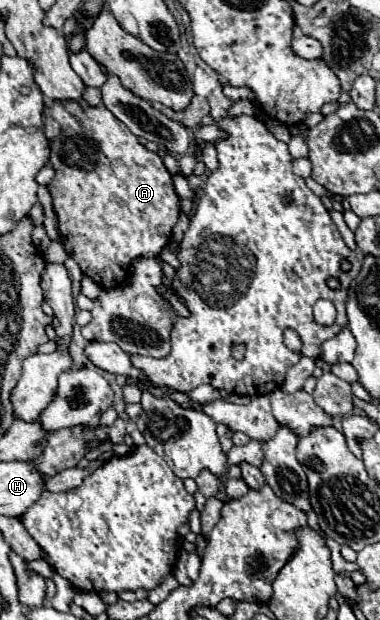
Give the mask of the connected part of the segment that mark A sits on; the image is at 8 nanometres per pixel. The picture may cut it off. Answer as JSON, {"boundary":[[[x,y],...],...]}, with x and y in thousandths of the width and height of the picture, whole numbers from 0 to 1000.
{"boundary":[[[142,163],[137,173],[121,173],[116,176],[116,211],[121,211],[121,221],[132,227],[132,263],[142,273],[147,273],[147,285],[142,292],[132,292],[126,305],[132,305],[132,315],[137,315],[137,324],[142,324],[142,344],[153,350],[153,373],[158,373],[158,389],[163,395],[174,398],[179,411],[211,427],[216,440],[232,444],[237,450],[247,450],[263,463],[274,466],[289,466],[289,463],[311,463],[321,456],[332,456],[342,450],[342,424],[353,418],[368,418],[368,415],[405,415],[405,411],[421,411],[421,405],[432,402],[432,395],[447,392],[447,382],[453,382],[453,369],[468,356],[468,347],[474,347],[474,318],[463,315],[458,302],[453,302],[453,282],[442,279],[442,273],[432,269],[426,256],[389,244],[379,234],[368,234],[363,221],[316,195],[305,192],[279,173],[221,173],[211,166],[195,166],[195,163]]]}

